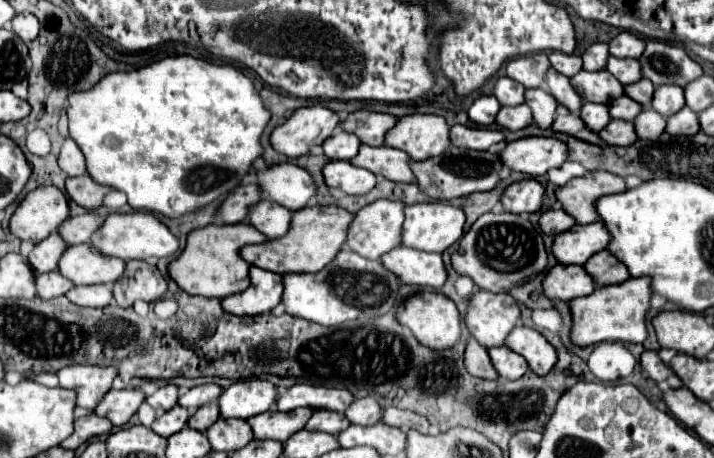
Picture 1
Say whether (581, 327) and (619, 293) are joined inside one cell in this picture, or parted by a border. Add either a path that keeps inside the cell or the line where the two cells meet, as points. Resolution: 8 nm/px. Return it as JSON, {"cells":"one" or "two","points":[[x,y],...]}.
{"cells":"one","points":[[599,299]]}

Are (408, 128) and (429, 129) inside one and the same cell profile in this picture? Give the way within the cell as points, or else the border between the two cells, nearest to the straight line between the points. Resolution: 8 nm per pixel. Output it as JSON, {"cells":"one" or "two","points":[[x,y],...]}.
{"cells":"one","points":[[417,123]]}

